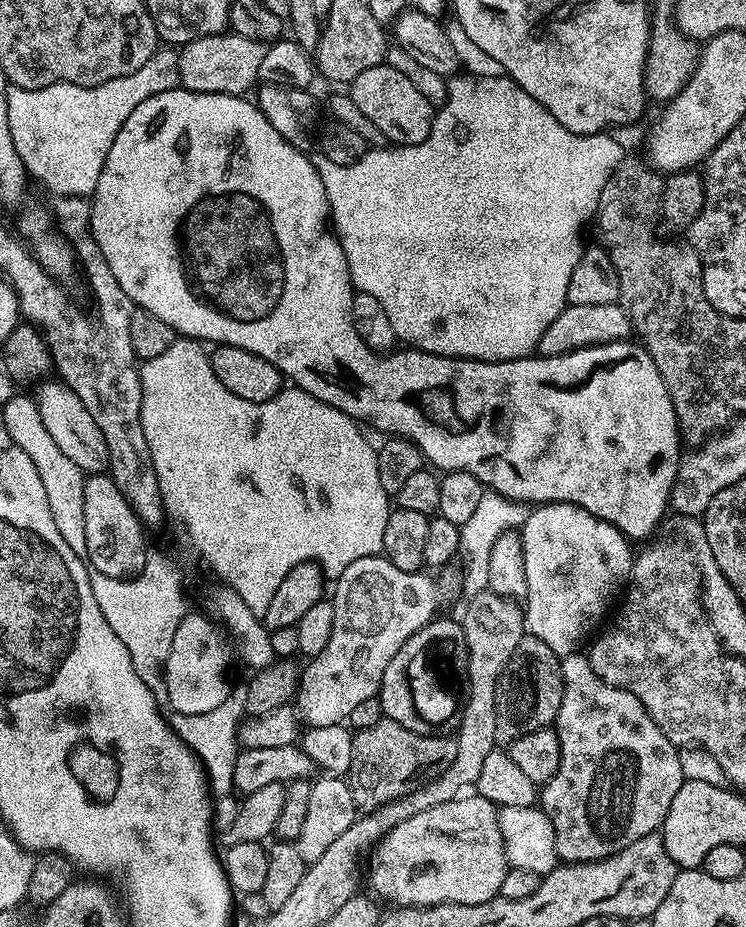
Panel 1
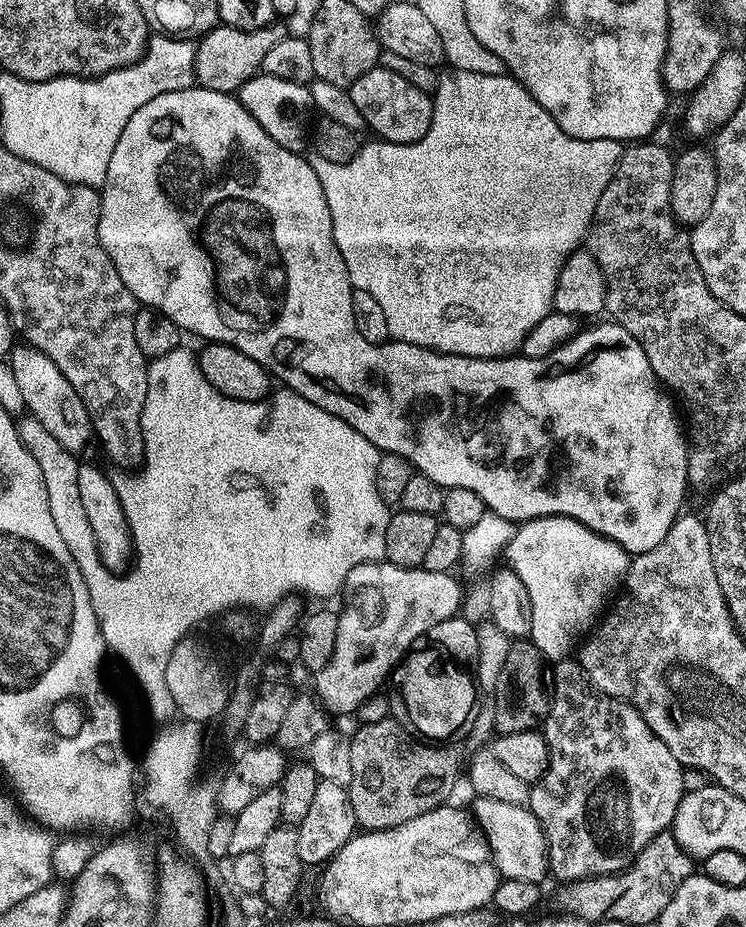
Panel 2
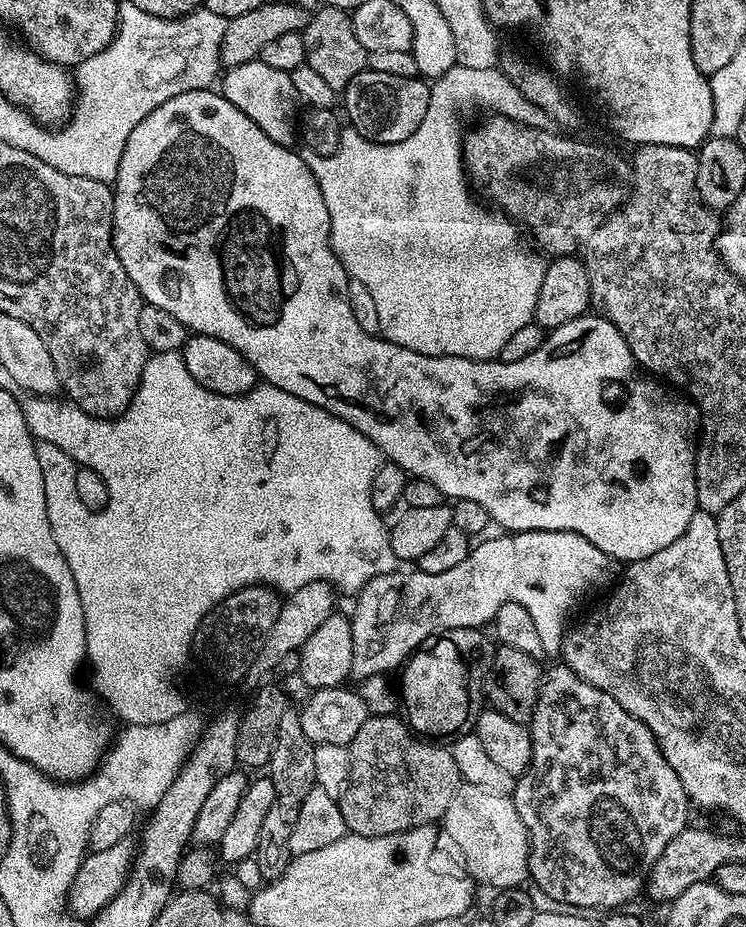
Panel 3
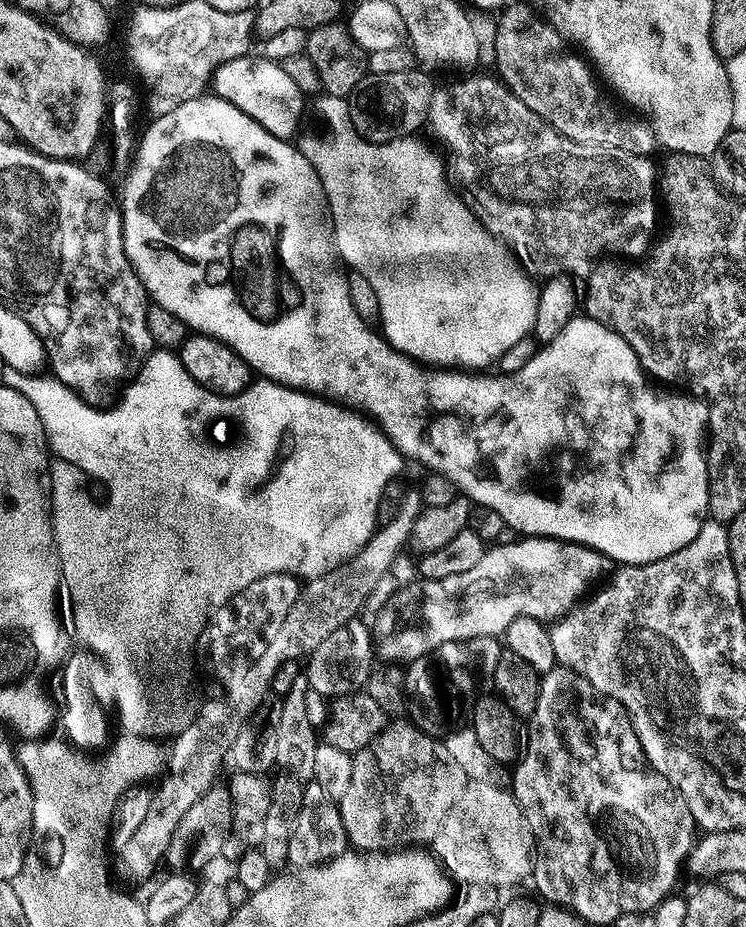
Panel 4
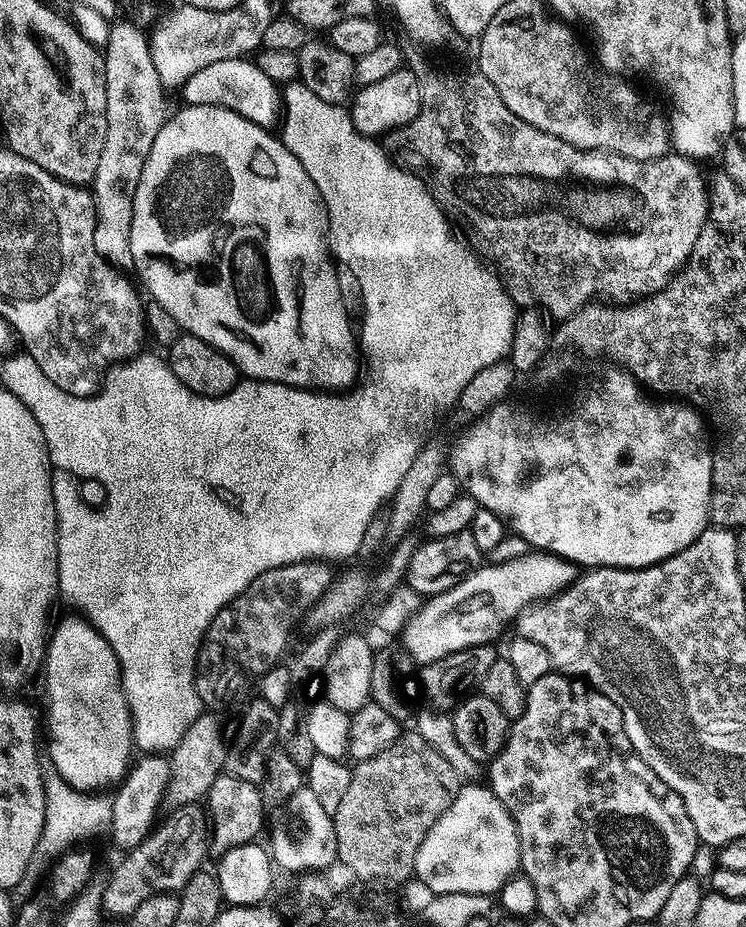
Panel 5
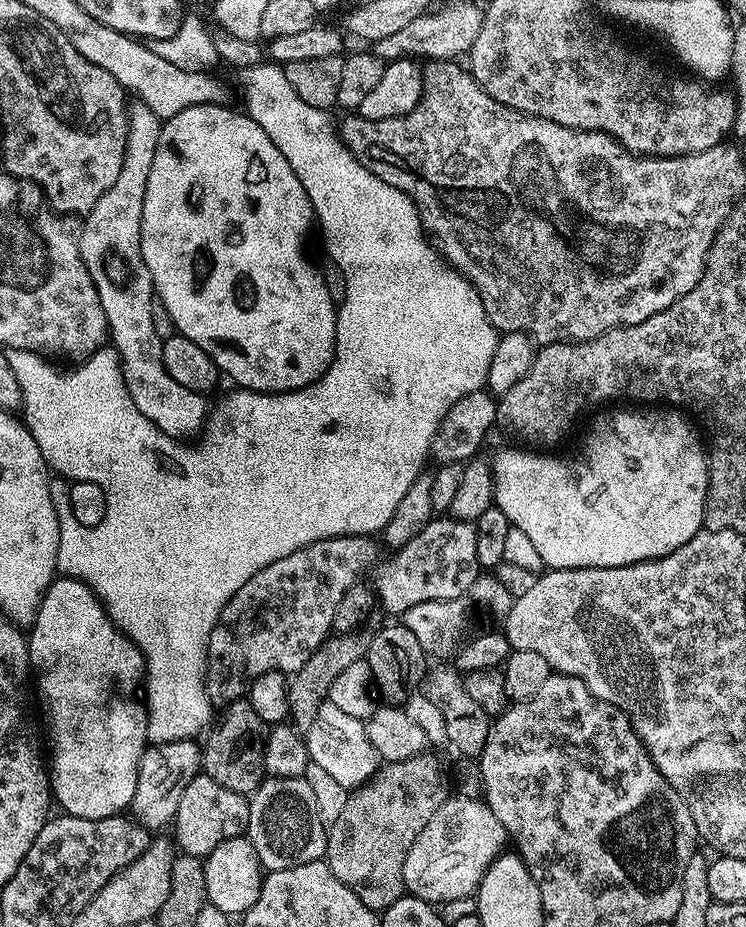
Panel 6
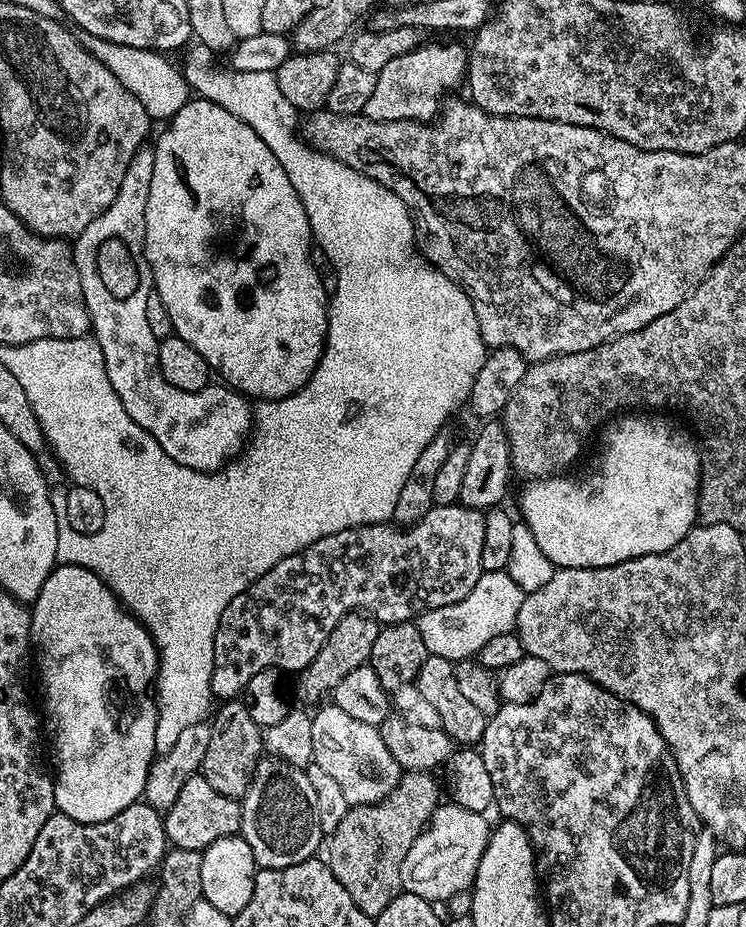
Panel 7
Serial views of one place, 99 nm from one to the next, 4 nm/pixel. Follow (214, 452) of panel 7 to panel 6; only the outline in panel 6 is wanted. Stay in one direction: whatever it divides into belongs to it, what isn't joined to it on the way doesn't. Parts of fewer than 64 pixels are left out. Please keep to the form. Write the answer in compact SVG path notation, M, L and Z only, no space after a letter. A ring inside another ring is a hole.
M136 280L128 290L114 290L104 292L106 298L102 304L114 306L106 310L111 347L120 356L120 363L124 370L124 381L128 386L128 393L134 398L134 404L160 432L167 436L186 438L190 432L197 433L206 418L205 397L198 392L186 390L186 386L178 386L170 374L166 374L166 366L162 362L162 346L164 341L154 331L154 321L150 318L150 304L144 300L144 284Z

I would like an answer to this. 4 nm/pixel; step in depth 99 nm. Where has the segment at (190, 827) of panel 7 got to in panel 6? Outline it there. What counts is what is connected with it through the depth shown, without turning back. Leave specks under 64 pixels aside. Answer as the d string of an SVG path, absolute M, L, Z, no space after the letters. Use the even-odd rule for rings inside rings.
M203 774L195 776L182 793L176 811L174 840L179 851L186 856L207 858L220 843L244 836L248 831L250 818L248 801L249 797L245 793L226 790L226 786L218 786L214 778Z

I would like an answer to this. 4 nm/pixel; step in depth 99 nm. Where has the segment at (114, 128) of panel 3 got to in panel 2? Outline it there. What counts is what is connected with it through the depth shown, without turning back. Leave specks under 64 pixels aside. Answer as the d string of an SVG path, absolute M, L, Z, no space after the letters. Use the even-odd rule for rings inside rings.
M156 34L148 40L144 53L133 64L107 72L104 76L85 78L83 76L59 76L53 80L34 82L22 80L24 89L24 154L30 162L50 170L68 184L81 184L97 190L103 189L108 181L106 170L110 170L110 154L118 146L126 122L134 118L134 110L142 110L150 98L158 94L170 94L174 90L186 90L196 84L196 47L188 38L177 38L172 34Z

